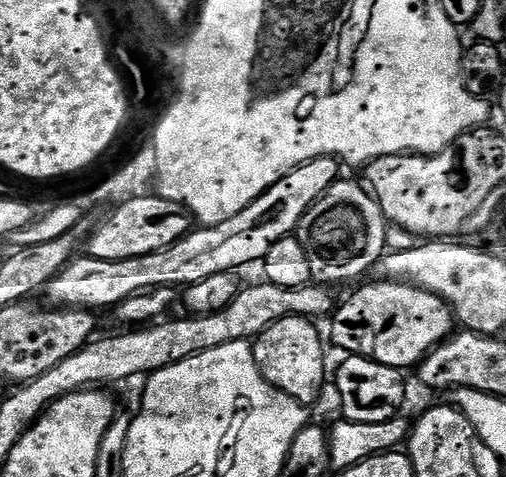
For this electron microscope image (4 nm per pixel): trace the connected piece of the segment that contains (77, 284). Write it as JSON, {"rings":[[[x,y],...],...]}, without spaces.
{"rings":[[[321,156],[312,162],[302,164],[296,170],[292,170],[280,182],[276,182],[256,202],[252,202],[236,218],[230,218],[228,222],[222,222],[215,226],[202,226],[192,230],[187,236],[177,240],[172,246],[168,246],[159,252],[144,254],[127,260],[98,260],[95,256],[86,254],[84,258],[75,258],[62,269],[56,278],[52,278],[44,289],[44,296],[55,308],[84,308],[87,310],[99,310],[98,308],[110,308],[119,306],[124,301],[137,296],[139,293],[149,292],[155,288],[185,289],[191,284],[204,282],[204,278],[212,278],[212,274],[224,274],[225,272],[238,272],[249,264],[265,261],[268,250],[276,246],[285,236],[294,236],[298,231],[298,223],[304,218],[309,208],[313,206],[326,191],[340,179],[340,164],[333,156]]]}

